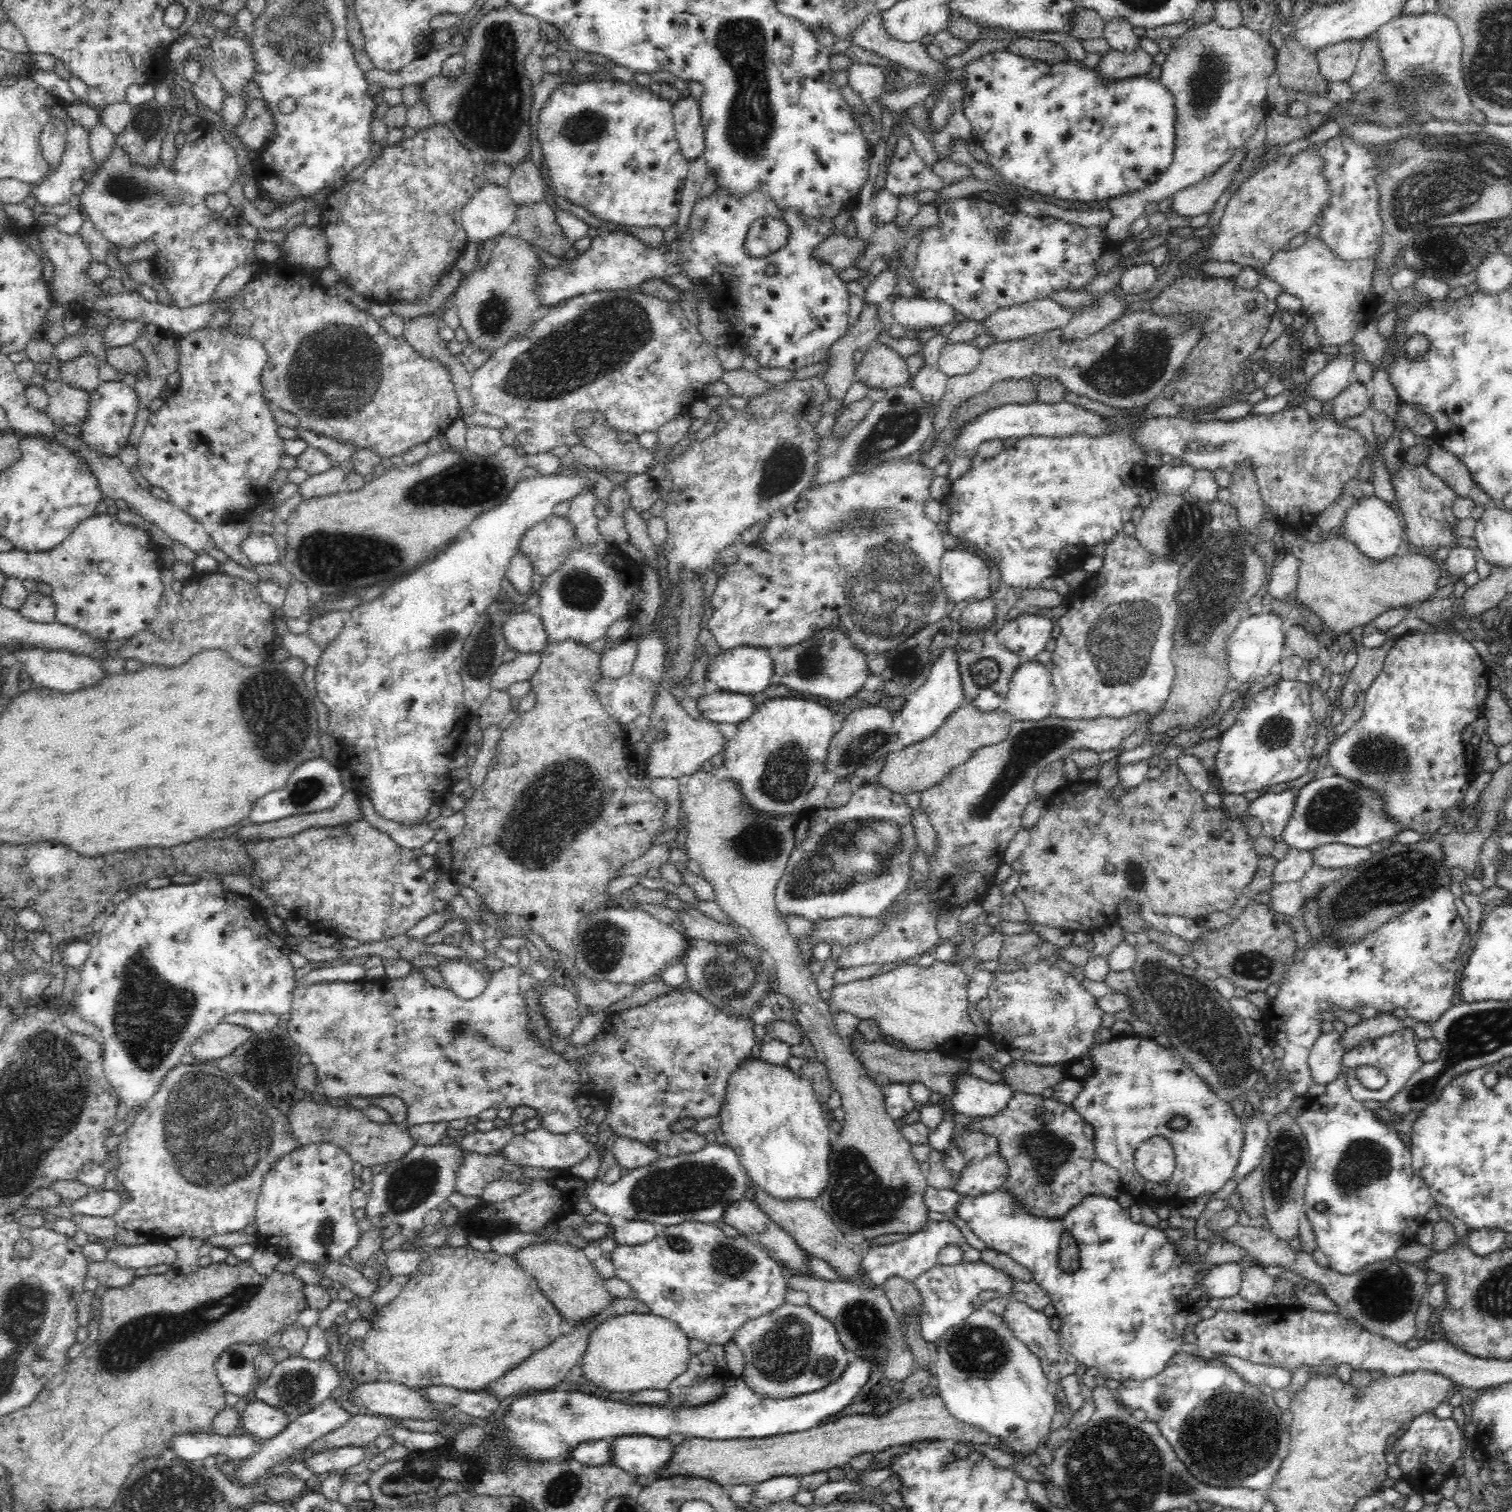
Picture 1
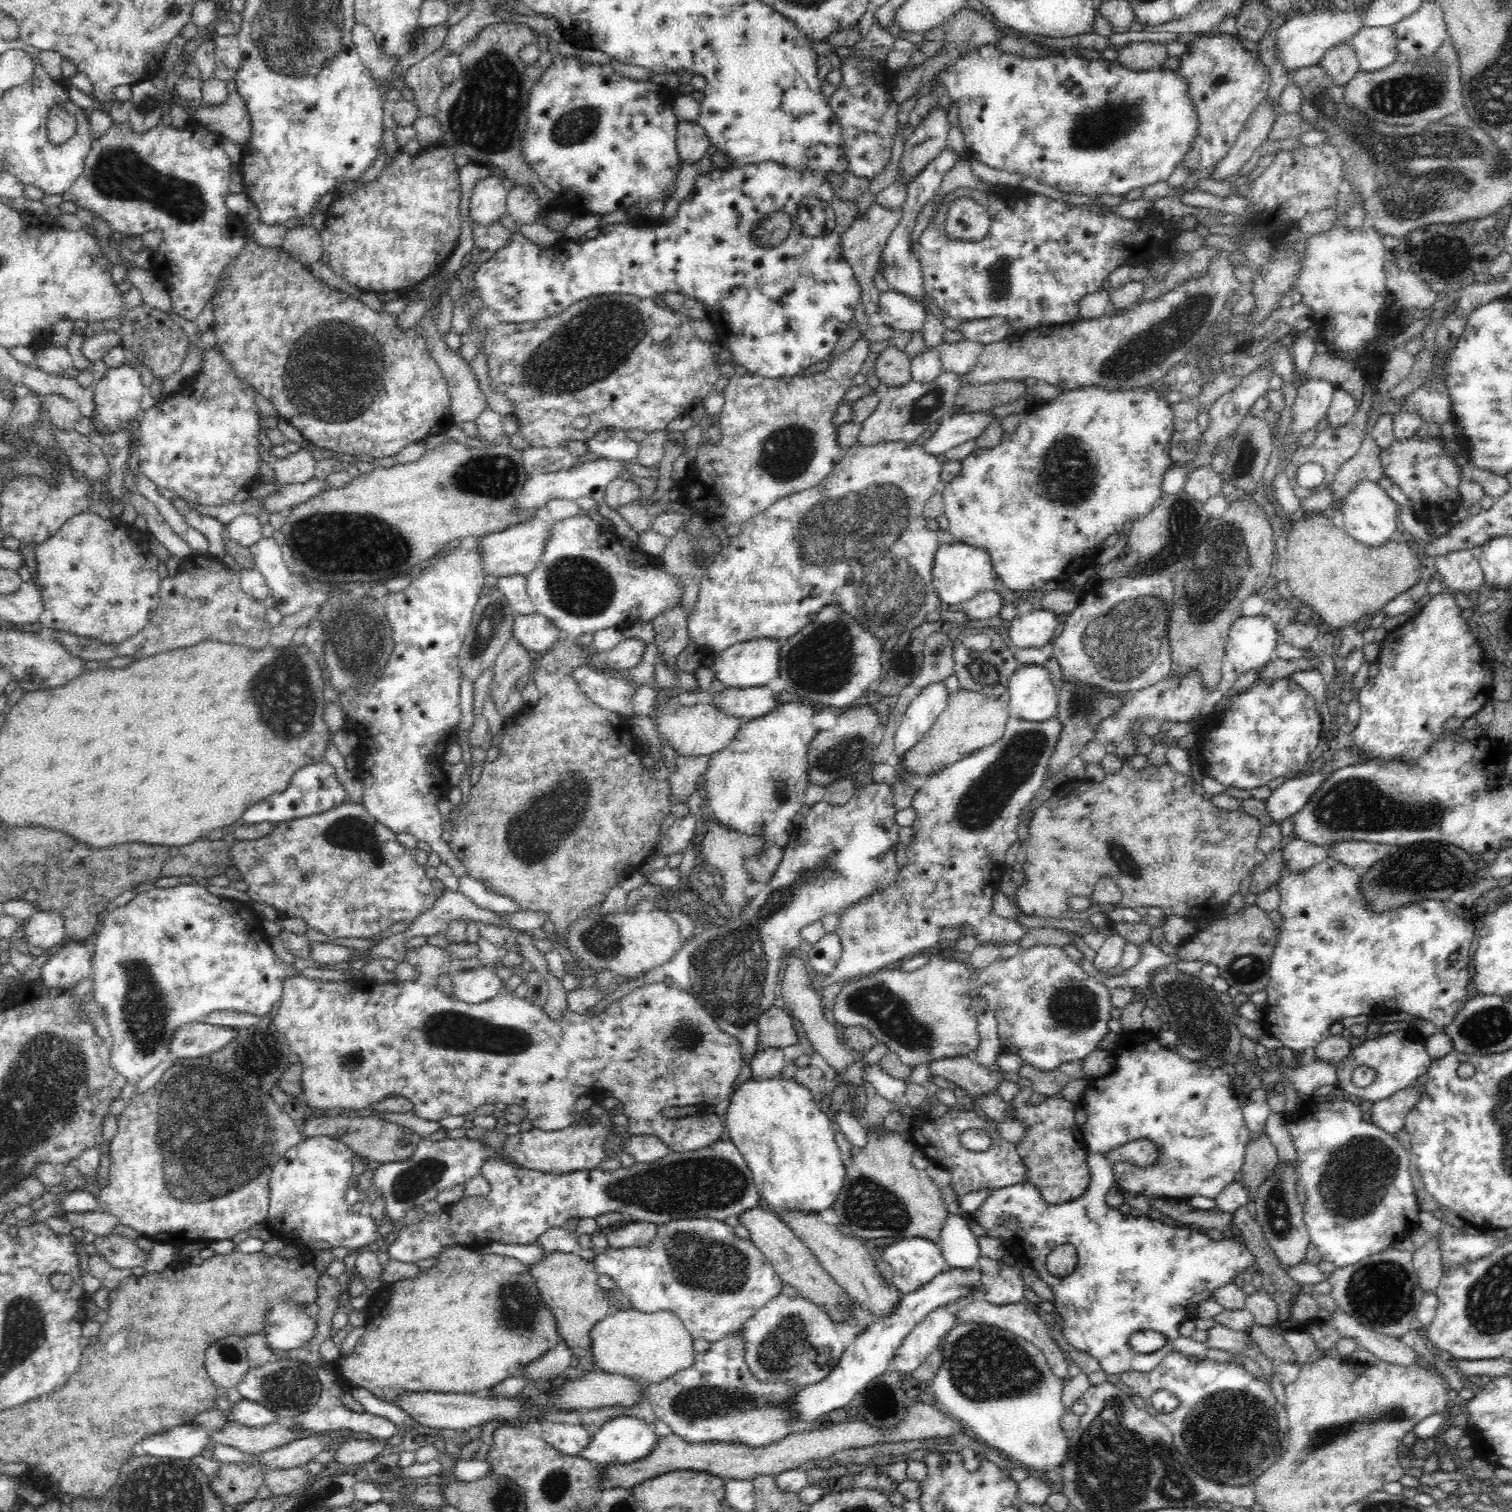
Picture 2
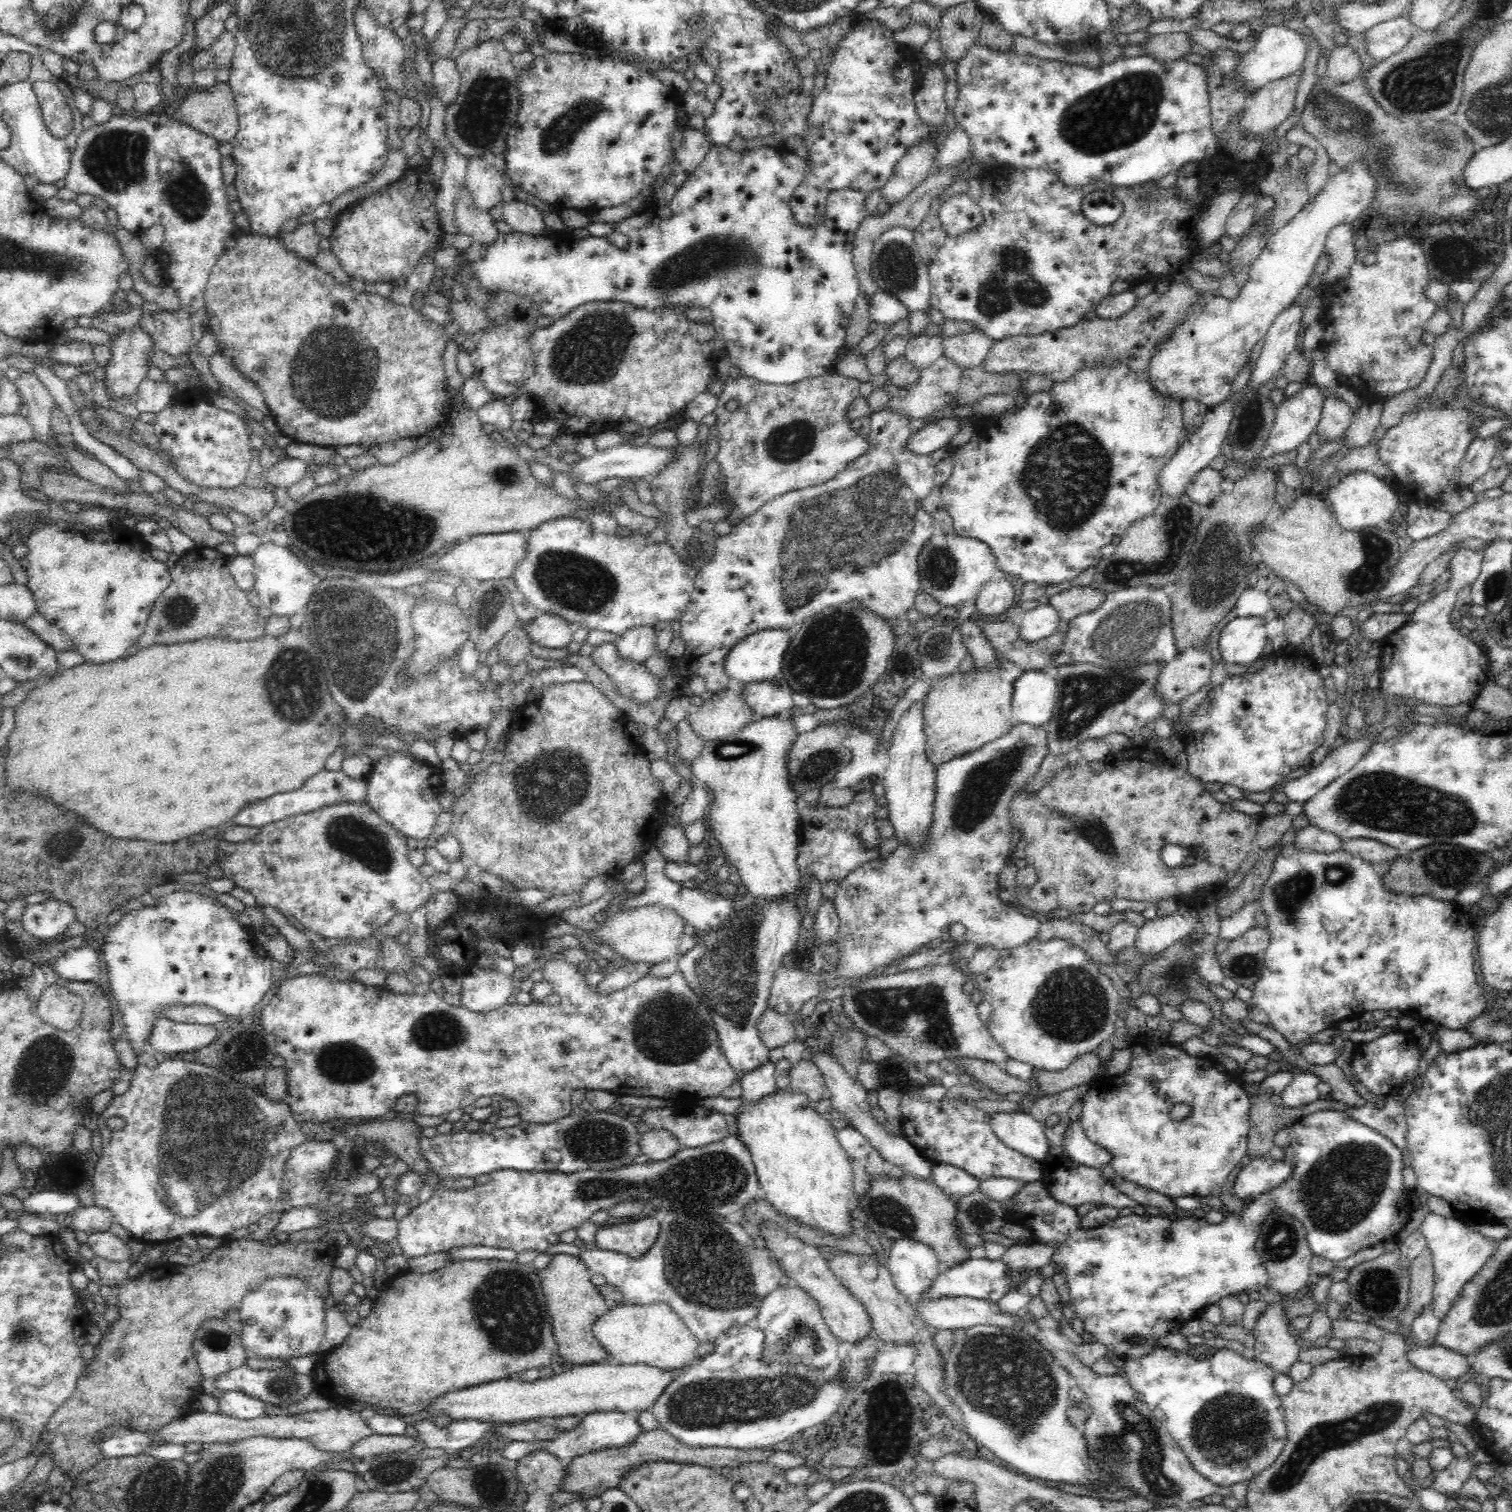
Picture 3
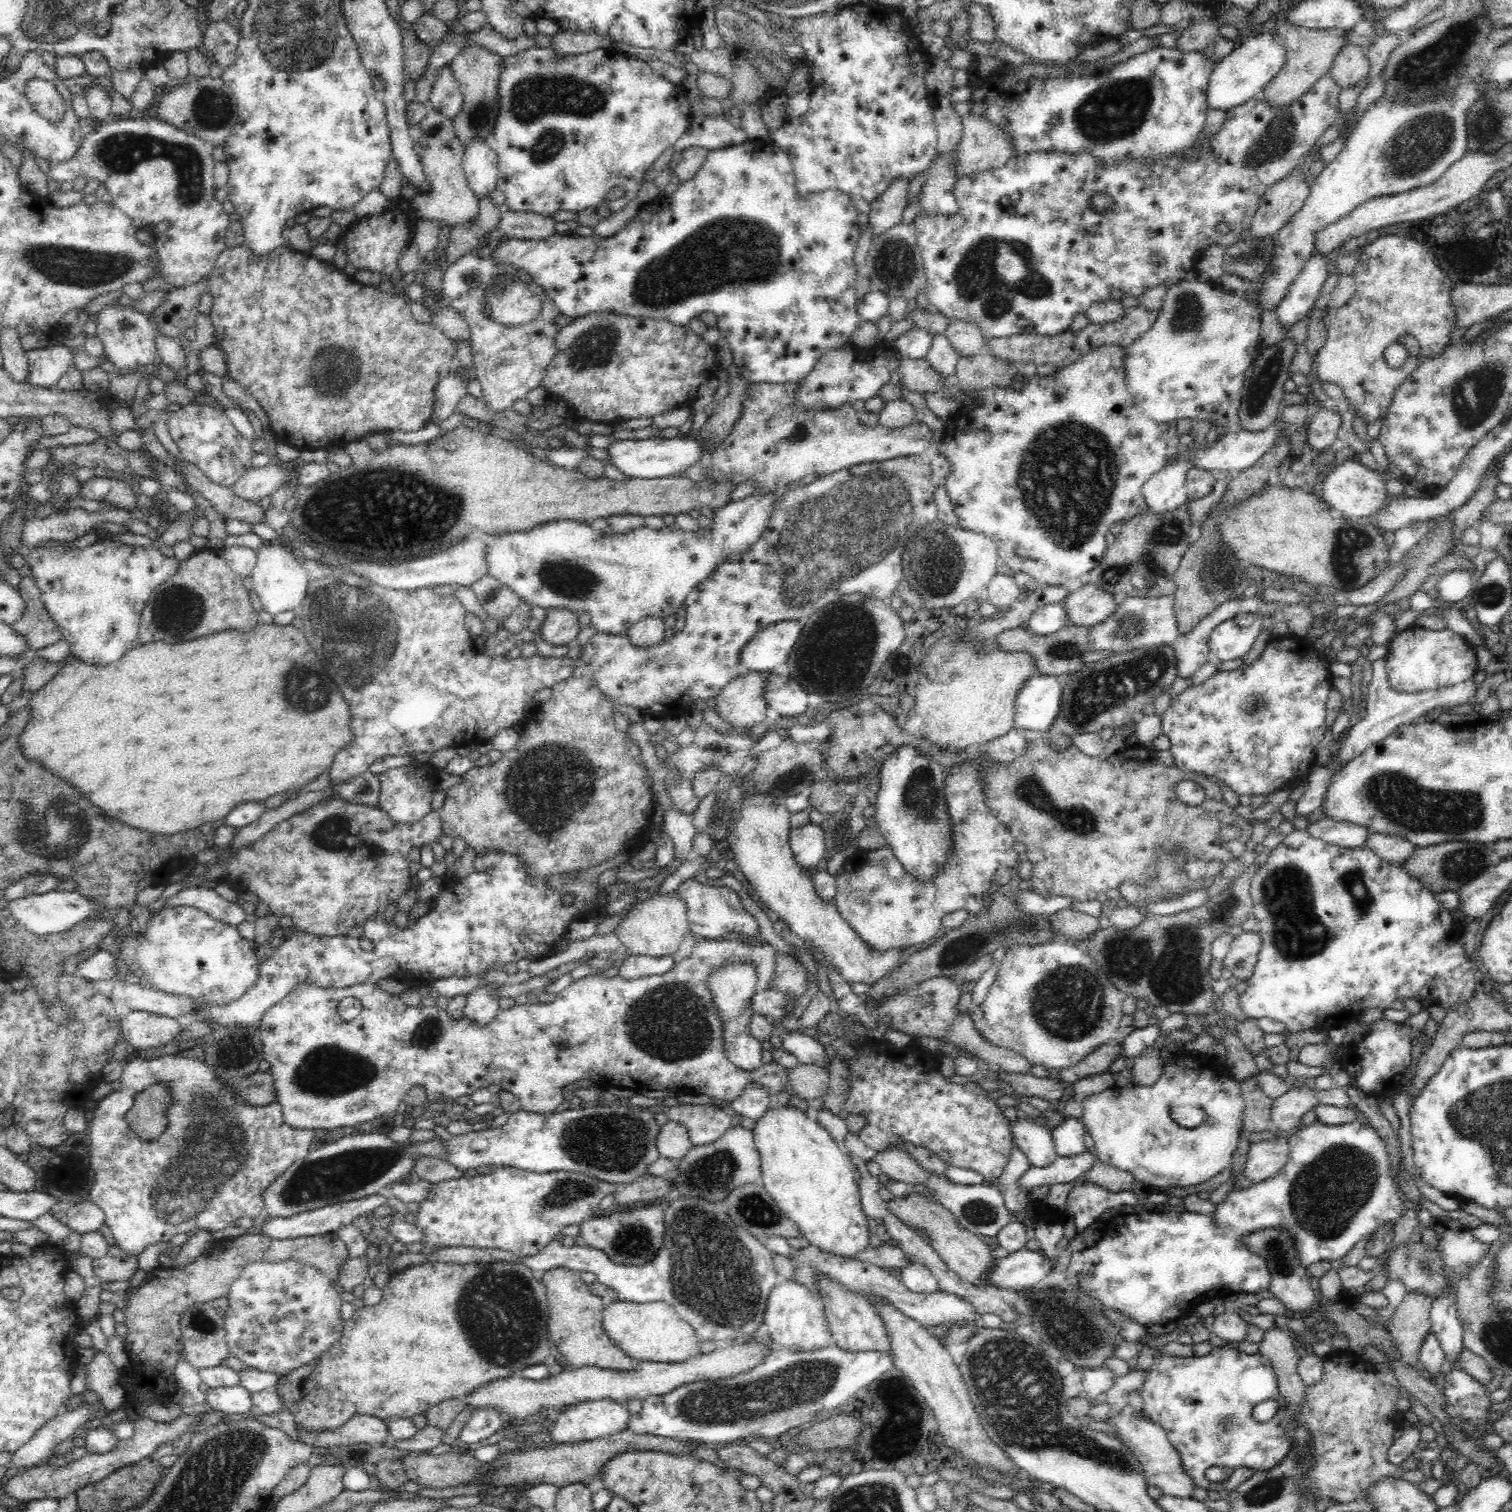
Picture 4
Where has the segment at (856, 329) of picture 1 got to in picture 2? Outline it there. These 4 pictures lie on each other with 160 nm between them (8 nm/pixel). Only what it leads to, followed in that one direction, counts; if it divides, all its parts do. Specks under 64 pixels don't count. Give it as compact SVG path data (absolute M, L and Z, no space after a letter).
M874 202L868 209L868 212L856 219L850 225L850 228L840 236L842 257L844 257L844 261L852 267L855 278L859 282L859 286L861 287L860 301L868 318L879 314L880 291L878 291L876 285L874 285L874 274L879 272L877 266L879 263L878 260L880 259L880 253L886 246L891 232L898 226L900 218L902 218L902 210L889 211Z

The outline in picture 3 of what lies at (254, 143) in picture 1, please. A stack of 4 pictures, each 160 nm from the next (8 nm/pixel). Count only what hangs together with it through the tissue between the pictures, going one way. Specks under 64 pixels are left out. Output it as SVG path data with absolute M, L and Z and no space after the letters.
M218 81L209 91L198 90L196 93L190 93L183 100L177 100L176 106L180 109L183 123L214 137L220 143L232 142L239 131L237 104L229 83Z

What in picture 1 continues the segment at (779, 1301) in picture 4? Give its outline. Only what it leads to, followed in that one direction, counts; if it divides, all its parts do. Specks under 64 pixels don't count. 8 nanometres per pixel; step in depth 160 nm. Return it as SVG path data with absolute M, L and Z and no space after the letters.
M786 1303L740 1326L732 1340L744 1356L744 1370L740 1377L750 1390L764 1398L787 1399L822 1390L838 1380L849 1365L847 1351L840 1343L834 1326L808 1305Z

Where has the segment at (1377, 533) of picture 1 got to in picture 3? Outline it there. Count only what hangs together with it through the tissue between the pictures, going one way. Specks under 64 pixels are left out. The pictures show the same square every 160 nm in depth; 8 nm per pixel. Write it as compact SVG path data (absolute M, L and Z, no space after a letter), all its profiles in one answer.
M1356 472L1343 478L1338 486L1328 490L1328 498L1333 504L1334 517L1347 531L1361 531L1366 527L1383 527L1390 522L1401 501L1393 484L1366 472Z

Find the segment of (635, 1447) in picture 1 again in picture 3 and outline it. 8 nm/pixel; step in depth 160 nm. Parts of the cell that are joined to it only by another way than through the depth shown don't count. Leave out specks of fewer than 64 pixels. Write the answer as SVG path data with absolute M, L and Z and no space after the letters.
M595 1412L594 1414L584 1415L582 1424L574 1427L572 1430L562 1433L553 1441L540 1441L535 1443L508 1441L500 1447L502 1460L520 1460L526 1454L534 1452L534 1450L546 1450L550 1454L561 1458L566 1462L570 1462L573 1458L601 1451L609 1448L622 1448L633 1445L635 1440L642 1434L643 1429L636 1420L633 1413L622 1412Z

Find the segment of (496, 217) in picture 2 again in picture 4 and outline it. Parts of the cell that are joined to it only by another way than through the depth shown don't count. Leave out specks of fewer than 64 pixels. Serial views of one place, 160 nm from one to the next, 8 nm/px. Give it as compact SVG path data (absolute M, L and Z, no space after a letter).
M475 138L464 149L462 166L467 185L480 200L490 197L497 188L498 161L497 153L488 147L484 139Z

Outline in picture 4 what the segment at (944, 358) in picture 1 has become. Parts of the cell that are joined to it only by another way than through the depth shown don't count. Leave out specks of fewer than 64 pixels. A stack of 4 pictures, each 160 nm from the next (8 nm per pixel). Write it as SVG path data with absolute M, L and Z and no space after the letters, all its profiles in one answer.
M950 320L950 326L943 336L960 357L968 358L986 352L987 340L976 324Z

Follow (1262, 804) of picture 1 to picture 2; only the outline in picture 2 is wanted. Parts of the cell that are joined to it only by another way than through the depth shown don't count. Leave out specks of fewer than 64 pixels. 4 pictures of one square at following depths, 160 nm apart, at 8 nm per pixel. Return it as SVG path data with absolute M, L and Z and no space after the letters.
M1318 772L1303 774L1300 777L1292 776L1285 780L1282 786L1278 786L1271 796L1265 800L1267 815L1270 816L1272 826L1281 826L1284 820L1293 820L1294 816L1304 808L1306 802L1315 794L1315 791L1322 785L1326 774Z

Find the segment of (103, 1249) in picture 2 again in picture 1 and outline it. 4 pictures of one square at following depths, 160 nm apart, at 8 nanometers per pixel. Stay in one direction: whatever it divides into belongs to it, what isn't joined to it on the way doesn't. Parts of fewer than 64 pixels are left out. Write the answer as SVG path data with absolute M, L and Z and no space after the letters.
M147 1242L135 1246L118 1246L107 1251L107 1258L120 1268L136 1269L157 1266L158 1264L175 1265L177 1252L166 1242Z

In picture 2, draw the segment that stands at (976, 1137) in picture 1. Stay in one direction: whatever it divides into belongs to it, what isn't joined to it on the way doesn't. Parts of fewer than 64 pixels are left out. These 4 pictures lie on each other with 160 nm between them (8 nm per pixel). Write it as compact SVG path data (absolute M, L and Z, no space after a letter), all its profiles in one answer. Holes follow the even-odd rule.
M952 1110L936 1119L923 1114L915 1118L910 1135L916 1148L921 1150L930 1161L951 1171L951 1187L957 1195L986 1189L992 1192L1006 1186L1024 1183L1026 1178L1026 1166L1016 1153L1016 1145L1007 1141L999 1127L975 1110ZM972 1128L986 1130L991 1136L992 1146L986 1152L968 1151L960 1145L958 1141L960 1134Z

